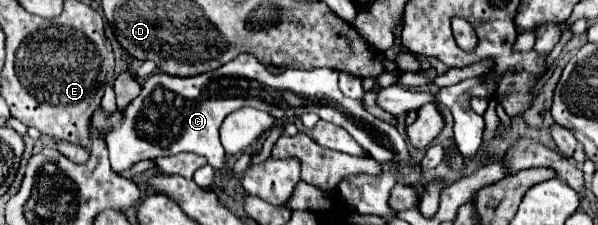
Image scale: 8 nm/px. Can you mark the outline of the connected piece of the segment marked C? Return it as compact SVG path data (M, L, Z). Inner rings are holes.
M239 54L231 62L219 66L219 70L189 78L155 72L147 76L141 86L141 94L127 106L125 112L115 110L113 114L105 114L103 106L99 106L91 118L91 132L105 130L111 168L115 172L123 172L139 160L151 160L157 156L171 156L179 152L195 152L199 156L205 156L215 170L225 170L227 158L219 142L219 126L229 112L251 106L271 114L277 120L285 120L291 116L297 118L303 112L315 112L321 120L345 128L381 164L397 160L421 172L435 167L445 159L446 149L435 145L427 149L419 164L413 164L407 142L403 140L399 130L389 122L369 114L369 110L361 106L361 100L347 98L339 90L337 78L337 70L329 68L289 68L281 74L273 74L267 70L267 66L263 66L263 62L257 62L257 58L253 58L251 54Z

